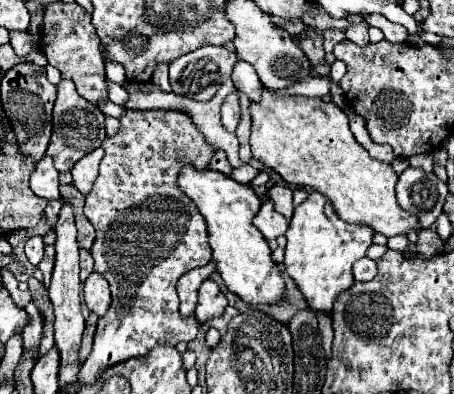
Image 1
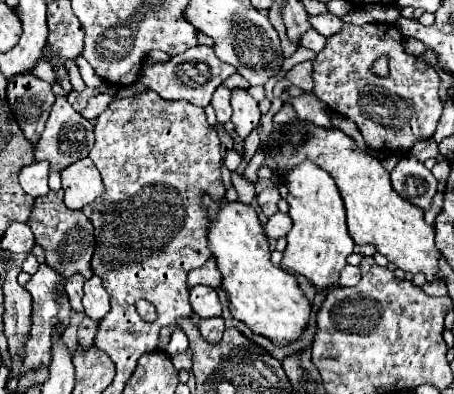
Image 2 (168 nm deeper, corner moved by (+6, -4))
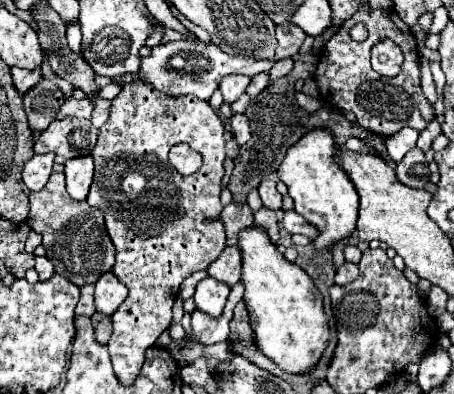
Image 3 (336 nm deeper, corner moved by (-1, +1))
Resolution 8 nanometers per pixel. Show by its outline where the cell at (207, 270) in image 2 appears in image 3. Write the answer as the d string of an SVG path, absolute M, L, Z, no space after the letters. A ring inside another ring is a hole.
M232 245L226 247L220 257L208 267L208 275L228 283L228 285L236 285L240 281L240 269L242 269L242 255L240 255L240 247Z

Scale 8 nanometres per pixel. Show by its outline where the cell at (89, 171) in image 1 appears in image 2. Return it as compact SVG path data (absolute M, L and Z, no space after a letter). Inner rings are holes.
M83 158L67 166L61 172L61 180L65 192L65 206L73 210L81 210L83 206L95 202L105 192L99 170L95 168L91 158Z

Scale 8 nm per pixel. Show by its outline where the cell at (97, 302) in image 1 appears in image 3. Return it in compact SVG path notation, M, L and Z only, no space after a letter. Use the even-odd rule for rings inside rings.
M108 271L96 281L96 309L104 315L112 315L120 303L126 299L128 287L118 281L118 277Z

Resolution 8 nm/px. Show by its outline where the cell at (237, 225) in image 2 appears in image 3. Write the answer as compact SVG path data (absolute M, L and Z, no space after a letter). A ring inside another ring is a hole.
M244 229L238 245L242 249L242 283L246 287L244 303L250 313L258 349L282 371L308 375L330 343L328 319L324 315L320 291L296 263L282 257L264 229Z

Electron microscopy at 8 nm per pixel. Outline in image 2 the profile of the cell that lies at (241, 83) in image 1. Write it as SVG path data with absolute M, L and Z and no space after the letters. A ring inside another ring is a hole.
M233 88L231 90L231 106L233 106L233 116L231 122L235 124L235 130L241 138L247 138L249 132L259 124L261 120L261 110L257 100L247 92L247 88Z

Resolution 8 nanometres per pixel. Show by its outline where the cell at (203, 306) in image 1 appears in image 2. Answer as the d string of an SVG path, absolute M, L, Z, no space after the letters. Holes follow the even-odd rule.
M193 286L191 290L191 306L193 312L201 318L213 318L213 316L221 316L221 304L219 304L219 296L213 288L209 286Z

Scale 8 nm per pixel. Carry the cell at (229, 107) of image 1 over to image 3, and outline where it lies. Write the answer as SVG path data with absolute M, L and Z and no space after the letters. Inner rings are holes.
M226 75L220 81L220 91L224 95L224 101L234 103L246 91L250 81L252 81L252 77L246 77L246 75Z

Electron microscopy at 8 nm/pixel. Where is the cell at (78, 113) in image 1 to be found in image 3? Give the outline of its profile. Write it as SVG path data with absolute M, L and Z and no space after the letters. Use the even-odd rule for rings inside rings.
M66 117L62 121L52 121L50 127L40 133L34 143L36 153L54 153L56 163L66 163L68 159L88 155L96 145L98 129L90 119Z

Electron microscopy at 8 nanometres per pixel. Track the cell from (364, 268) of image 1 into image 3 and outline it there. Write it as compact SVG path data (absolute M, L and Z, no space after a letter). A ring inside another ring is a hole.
M344 263L344 265L336 271L334 283L336 283L336 285L348 285L348 283L352 283L356 277L358 277L356 265L354 265L354 263Z

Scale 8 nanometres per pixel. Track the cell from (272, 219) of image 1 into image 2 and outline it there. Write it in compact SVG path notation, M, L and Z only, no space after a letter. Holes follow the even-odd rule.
M277 212L277 214L273 214L269 220L267 220L267 224L263 226L263 230L265 230L265 236L267 238L281 238L281 236L285 236L289 230L291 230L291 218L289 218L289 214L283 214L283 212Z

